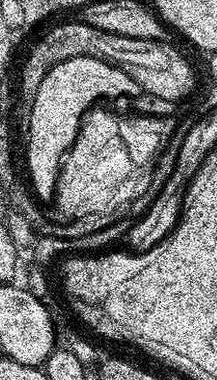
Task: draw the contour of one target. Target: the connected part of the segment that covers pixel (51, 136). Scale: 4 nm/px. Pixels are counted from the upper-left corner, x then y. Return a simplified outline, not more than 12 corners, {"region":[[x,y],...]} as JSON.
{"region":[[102,59],[58,63],[28,113],[28,181],[56,196],[60,164],[103,97],[136,97]]}

